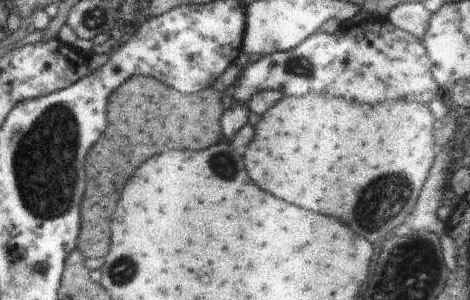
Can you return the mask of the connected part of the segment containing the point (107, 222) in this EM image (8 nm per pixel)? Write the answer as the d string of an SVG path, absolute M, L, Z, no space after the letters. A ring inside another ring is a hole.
M134 75L127 83L123 82L117 87L108 101L106 131L91 147L84 165L87 178L86 193L80 205L82 226L76 243L76 249L84 258L107 255L111 237L111 219L107 219L107 215L115 215L119 191L133 175L131 171L137 169L149 157L163 153L167 149L207 149L209 145L224 139L220 117L226 109L226 104L225 95L213 86L199 93L182 94L173 89L169 91L169 86L159 83L157 79L153 81L151 77ZM133 137L139 141L135 143Z

